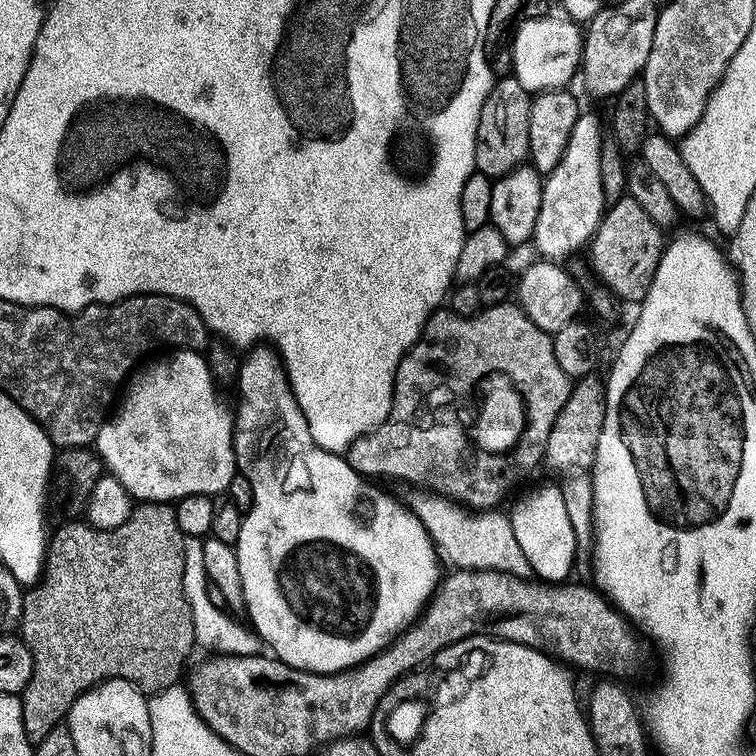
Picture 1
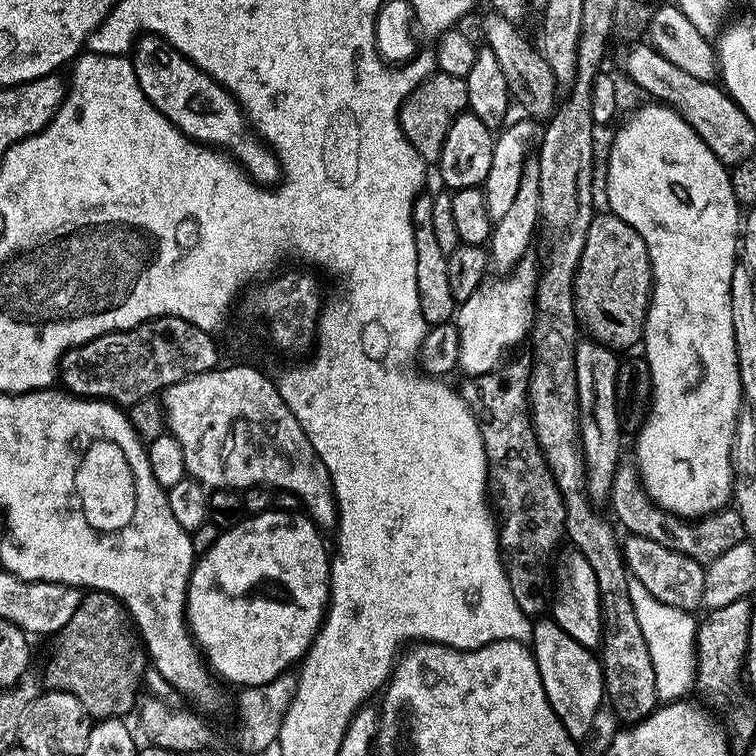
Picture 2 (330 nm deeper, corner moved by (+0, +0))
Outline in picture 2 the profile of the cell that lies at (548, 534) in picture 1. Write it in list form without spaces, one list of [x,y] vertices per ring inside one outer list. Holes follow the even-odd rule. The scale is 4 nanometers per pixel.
[[[540,618],[533,623],[530,647],[551,708],[572,740],[584,741],[605,699],[604,672],[600,669],[599,659],[591,649],[584,648],[560,629],[552,618]]]

